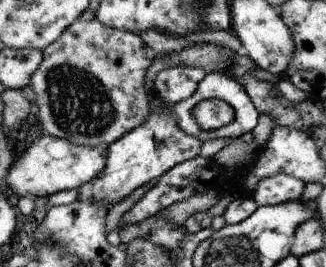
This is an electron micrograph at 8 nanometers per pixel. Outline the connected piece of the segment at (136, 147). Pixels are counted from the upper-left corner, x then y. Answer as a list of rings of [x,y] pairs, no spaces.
[[[166,106],[150,110],[147,119],[139,127],[108,145],[107,169],[92,182],[78,188],[78,200],[98,200],[112,207],[151,179],[161,177],[183,162],[199,157],[201,145],[202,141],[187,135],[179,127],[178,120]]]

